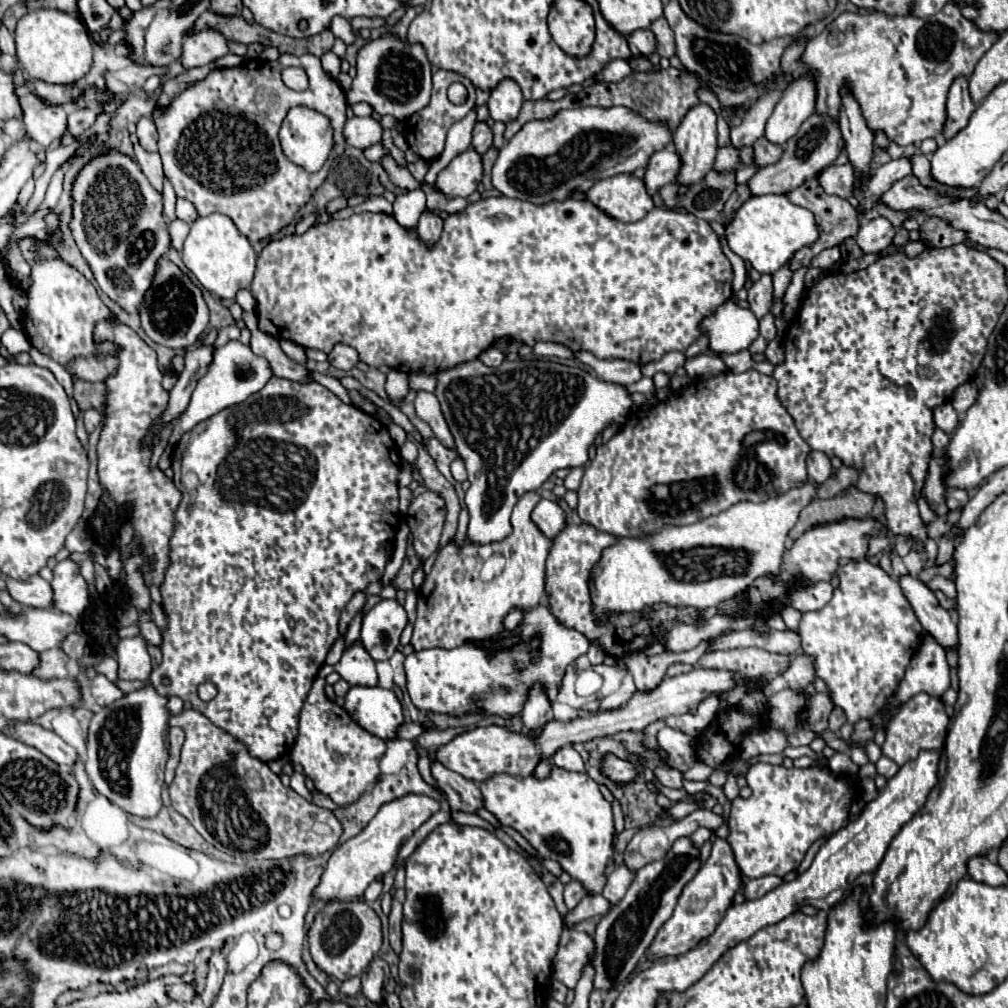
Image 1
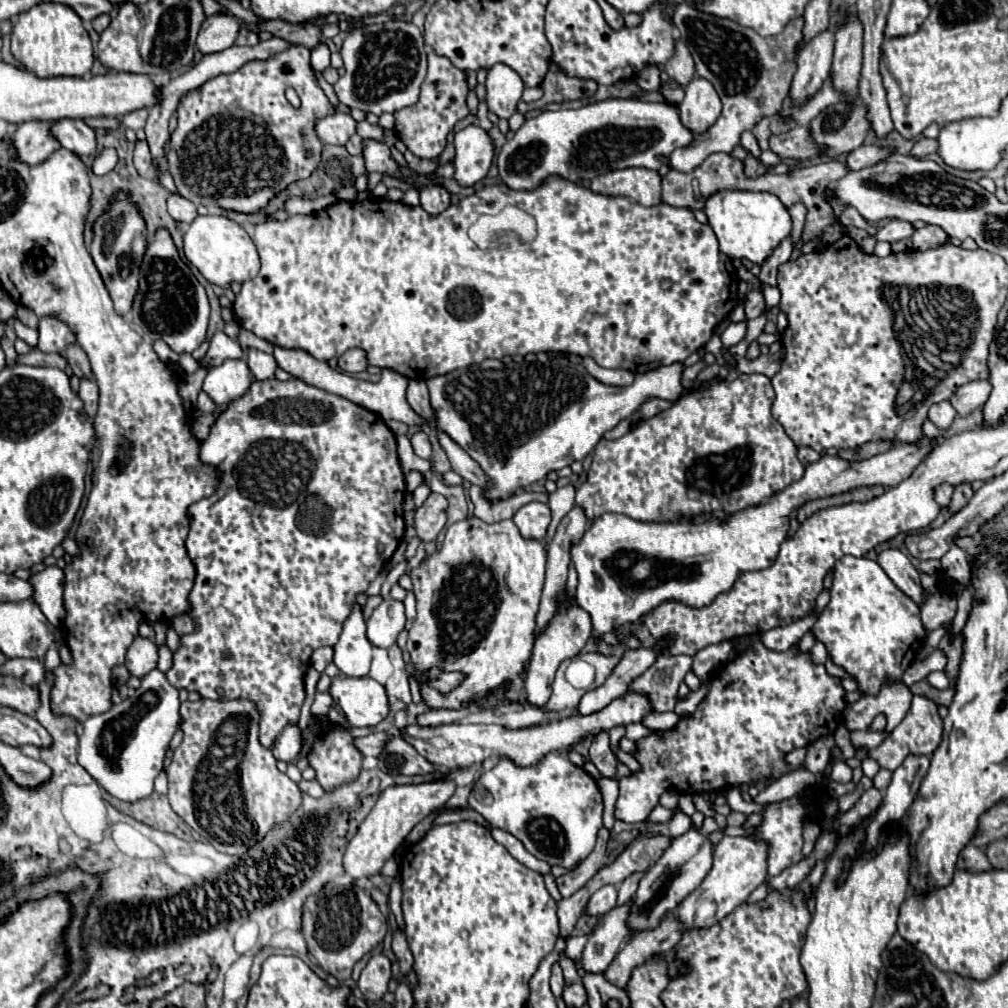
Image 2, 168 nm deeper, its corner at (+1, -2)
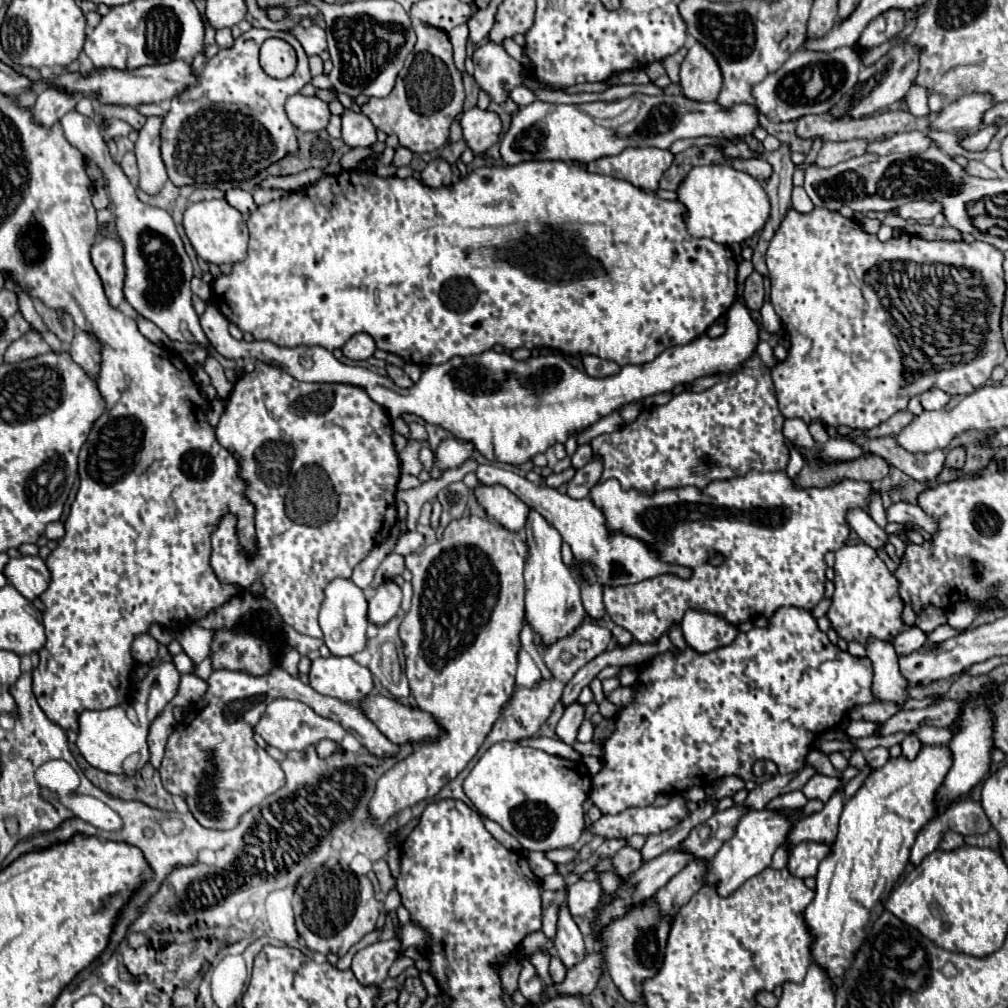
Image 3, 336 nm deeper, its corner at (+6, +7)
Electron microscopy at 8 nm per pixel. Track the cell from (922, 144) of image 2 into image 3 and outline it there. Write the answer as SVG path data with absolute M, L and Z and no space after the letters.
M962 97L956 101L956 105L946 105L940 113L932 115L930 129L950 133L978 129L982 113L990 107L992 101L988 101L988 97Z

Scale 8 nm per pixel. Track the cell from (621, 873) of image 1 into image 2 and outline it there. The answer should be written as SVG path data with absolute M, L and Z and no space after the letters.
M603 886L589 898L589 902L583 908L583 914L589 918L597 918L607 914L611 908L615 908L615 904L617 904L617 888Z

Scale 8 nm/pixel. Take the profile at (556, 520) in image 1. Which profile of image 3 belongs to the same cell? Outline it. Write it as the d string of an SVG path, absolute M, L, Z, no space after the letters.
M478 485L474 489L474 493L488 517L492 517L494 521L498 521L500 525L504 525L510 531L524 529L530 509L514 493L510 493L508 489L500 487L500 485L494 485L494 487Z

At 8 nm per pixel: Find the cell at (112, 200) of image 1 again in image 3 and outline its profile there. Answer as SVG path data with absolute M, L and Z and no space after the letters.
M118 237L100 239L92 245L92 263L104 283L108 301L114 307L124 303L124 245Z

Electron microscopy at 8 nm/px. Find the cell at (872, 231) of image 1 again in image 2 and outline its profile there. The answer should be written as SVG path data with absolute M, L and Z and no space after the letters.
M891 220L885 228L877 230L875 238L877 238L877 240L885 240L885 242L897 242L897 240L909 238L913 232L915 232L915 228L913 228L911 222L905 222L905 220Z

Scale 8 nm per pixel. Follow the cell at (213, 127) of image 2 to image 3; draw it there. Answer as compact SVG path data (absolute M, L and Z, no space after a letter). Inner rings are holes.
M250 29L240 35L232 49L220 51L196 73L194 85L186 87L172 99L172 107L162 125L162 159L170 181L176 187L248 181L272 163L296 153L296 127L288 119L284 103L290 95L300 93L310 81L312 73L308 57L290 33ZM270 37L284 39L298 55L298 67L286 79L268 77L258 61L258 51Z

